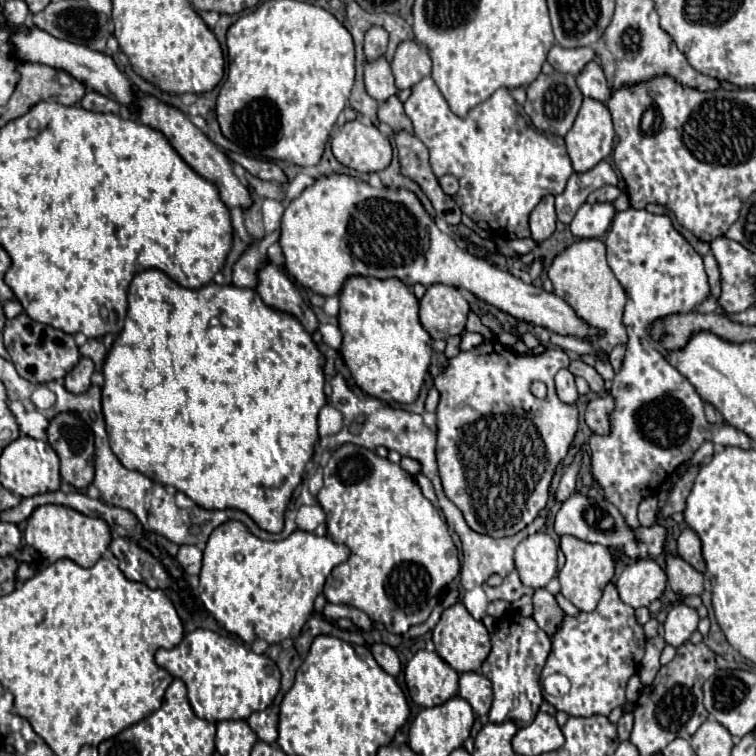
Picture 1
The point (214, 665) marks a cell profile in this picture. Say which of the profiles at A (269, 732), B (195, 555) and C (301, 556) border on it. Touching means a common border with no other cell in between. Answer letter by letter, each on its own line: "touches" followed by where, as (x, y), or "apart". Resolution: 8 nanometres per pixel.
A: touches (257, 711)
B: apart
C: touches (241, 640)

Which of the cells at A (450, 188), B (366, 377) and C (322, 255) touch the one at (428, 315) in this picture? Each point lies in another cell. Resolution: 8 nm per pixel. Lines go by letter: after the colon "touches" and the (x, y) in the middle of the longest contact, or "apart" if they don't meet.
A: apart
B: touches (420, 321)
C: touches (445, 284)

